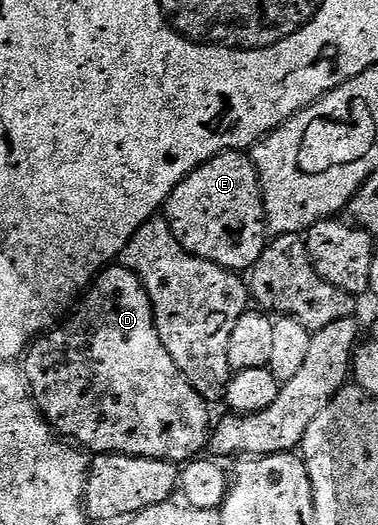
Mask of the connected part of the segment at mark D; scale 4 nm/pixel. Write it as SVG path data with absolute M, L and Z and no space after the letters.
M121 263L107 265L94 278L73 312L26 350L25 361L30 396L51 429L91 454L123 453L185 463L195 460L201 454L198 452L207 448L212 432L208 402L191 387L172 355L168 355L168 347L164 347L156 331L148 291L142 280Z

